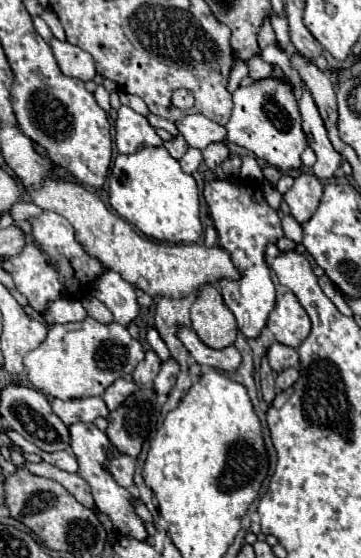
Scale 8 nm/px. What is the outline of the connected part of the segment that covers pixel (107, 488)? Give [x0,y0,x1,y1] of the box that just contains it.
[69,424,149,542]

